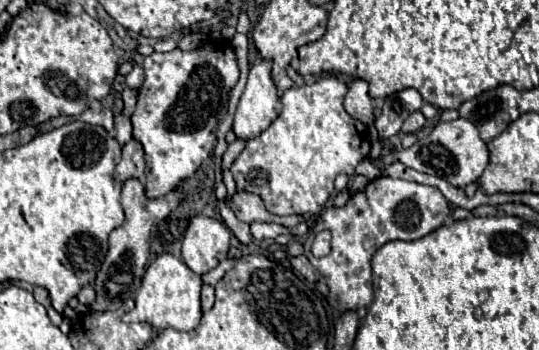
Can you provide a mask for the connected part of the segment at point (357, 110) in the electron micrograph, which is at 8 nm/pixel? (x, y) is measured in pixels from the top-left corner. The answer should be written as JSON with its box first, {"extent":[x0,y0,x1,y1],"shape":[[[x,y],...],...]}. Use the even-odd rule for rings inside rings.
{"extent":[344,79,374,125],"shape":[[[354,79],[354,83],[348,87],[344,107],[354,119],[372,125],[374,115],[372,115],[372,99],[368,95],[368,83],[364,79]]]}

